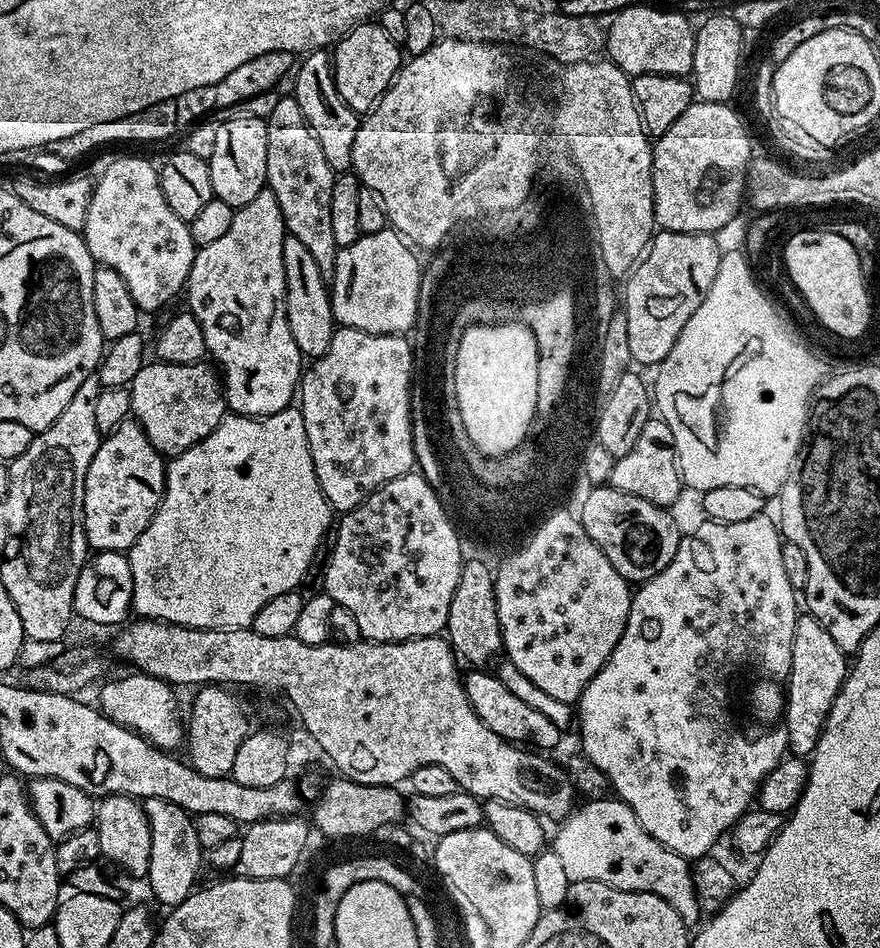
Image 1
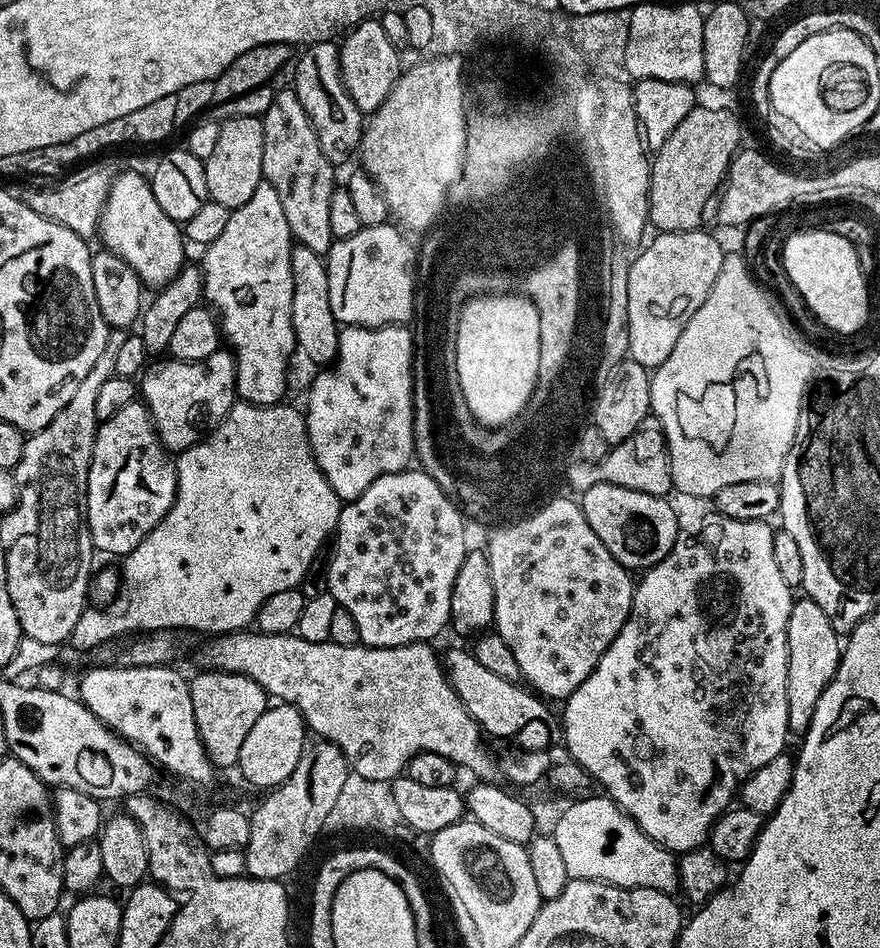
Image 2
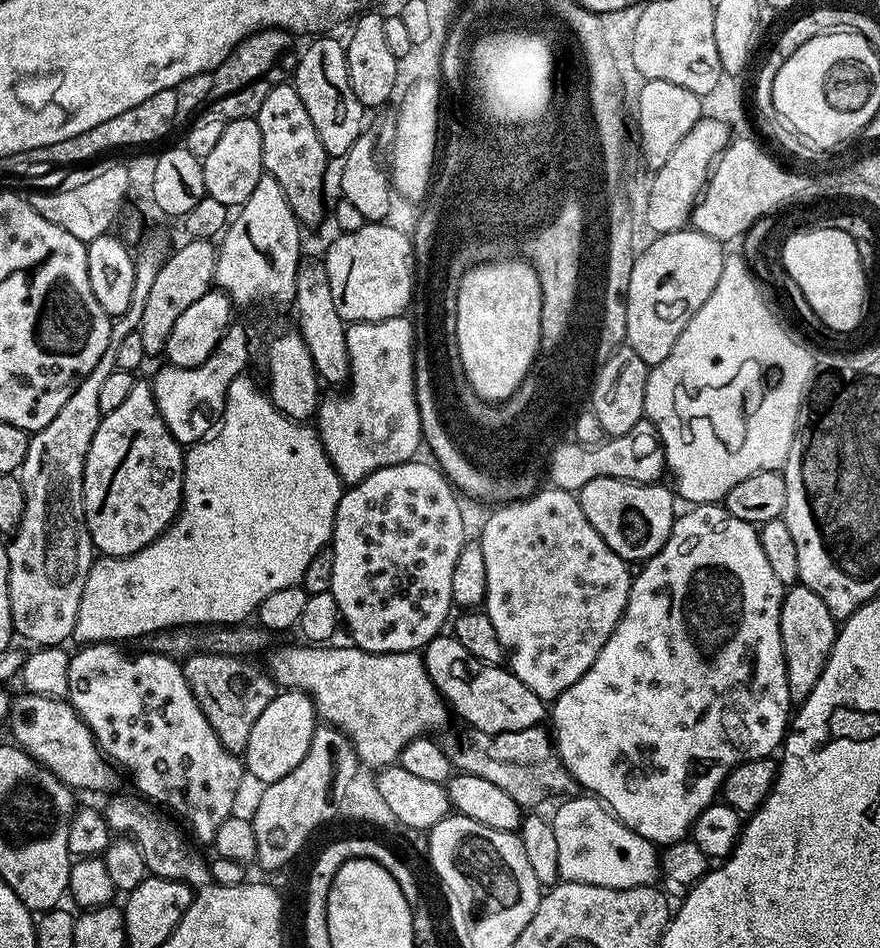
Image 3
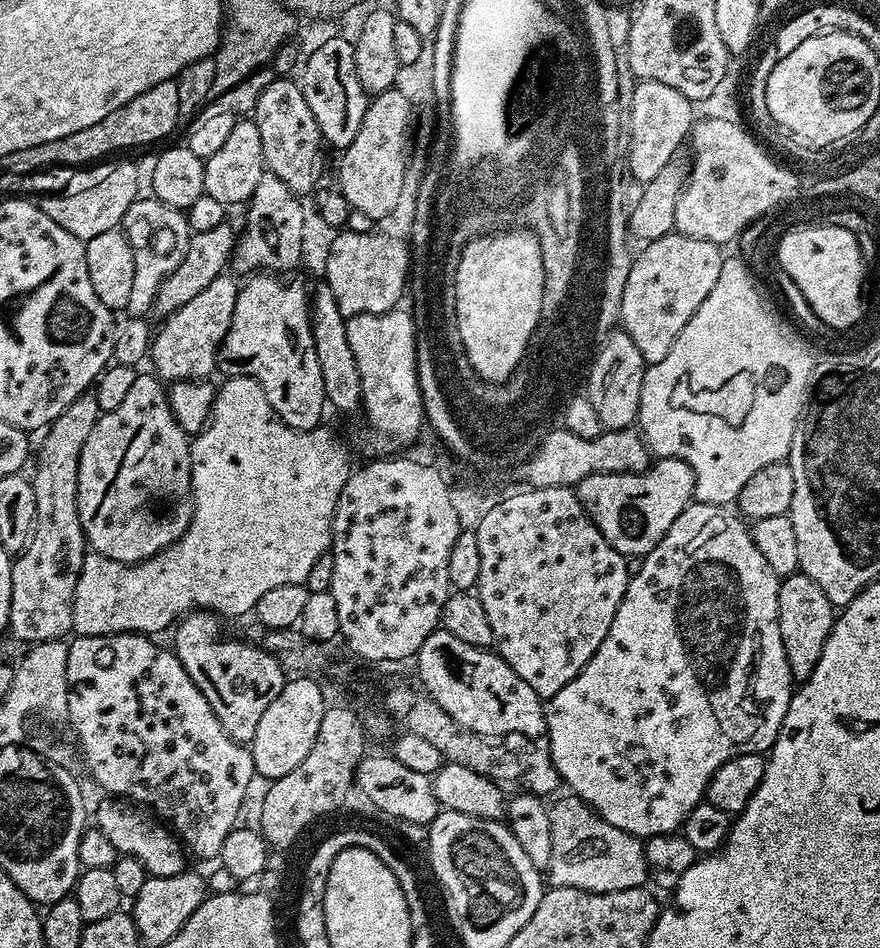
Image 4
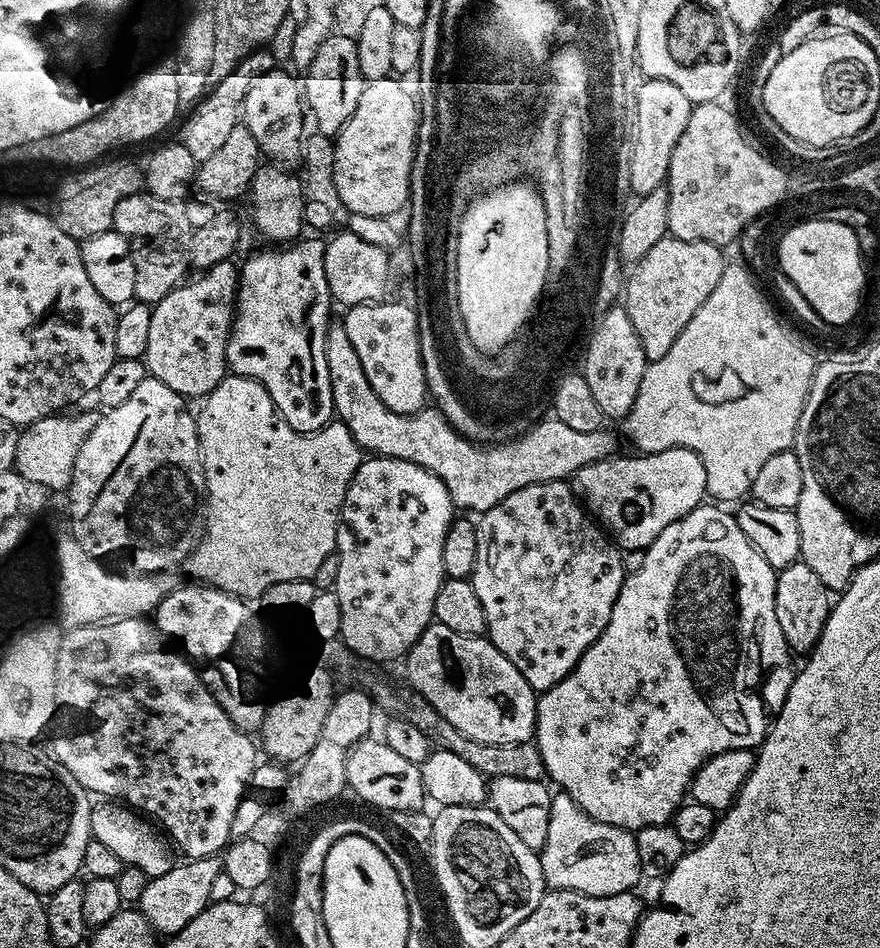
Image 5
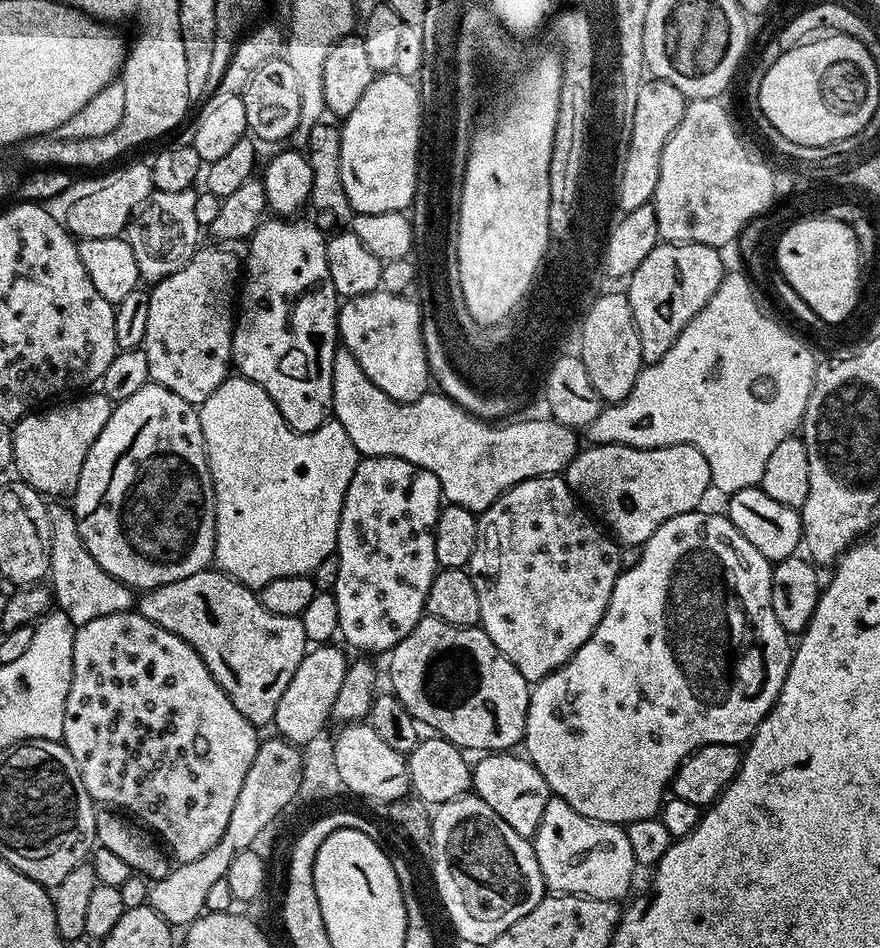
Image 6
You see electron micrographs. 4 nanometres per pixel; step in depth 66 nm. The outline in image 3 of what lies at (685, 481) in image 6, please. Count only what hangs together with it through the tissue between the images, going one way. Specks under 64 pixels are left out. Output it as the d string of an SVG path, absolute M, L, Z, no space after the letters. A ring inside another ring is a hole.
M594 478L594 482L586 482L586 486L580 488L578 499L582 514L586 514L590 526L602 534L602 542L606 542L614 554L629 562L643 562L658 554L672 533L678 509L672 505L673 489L669 485L668 488L664 482L635 484L618 478Z

